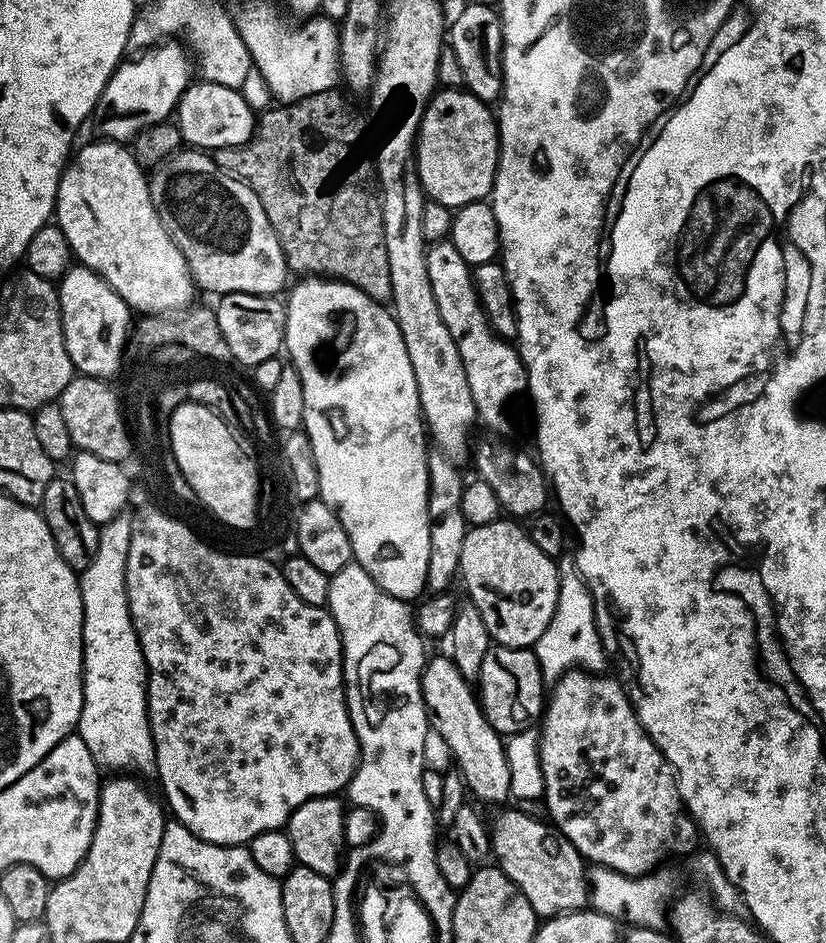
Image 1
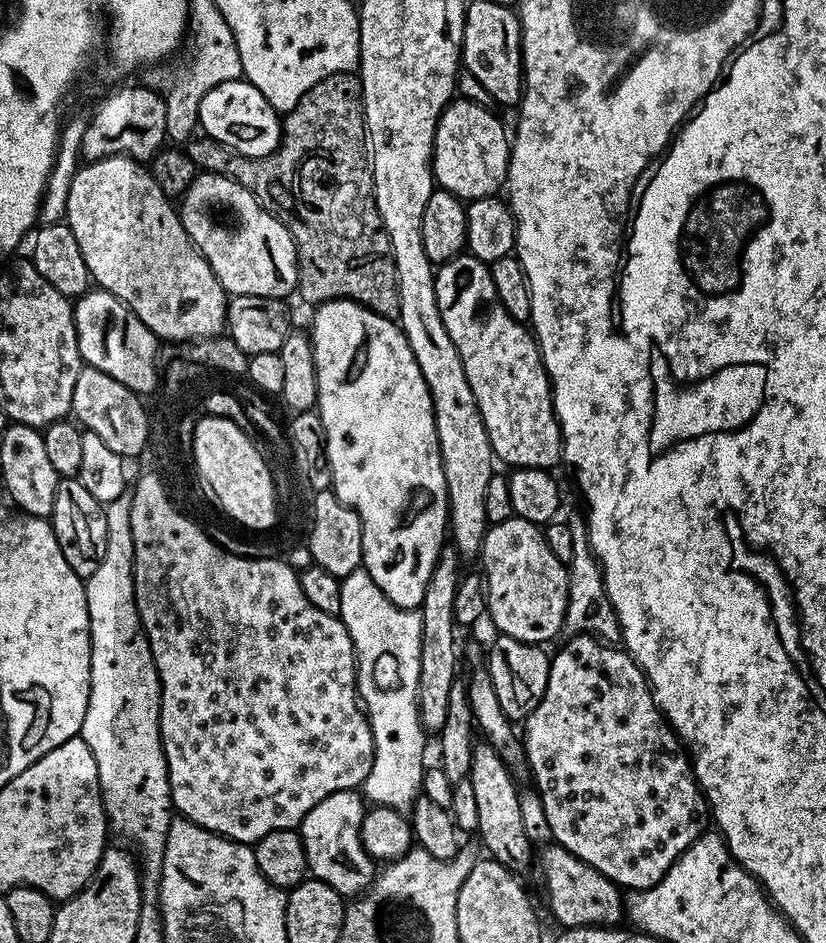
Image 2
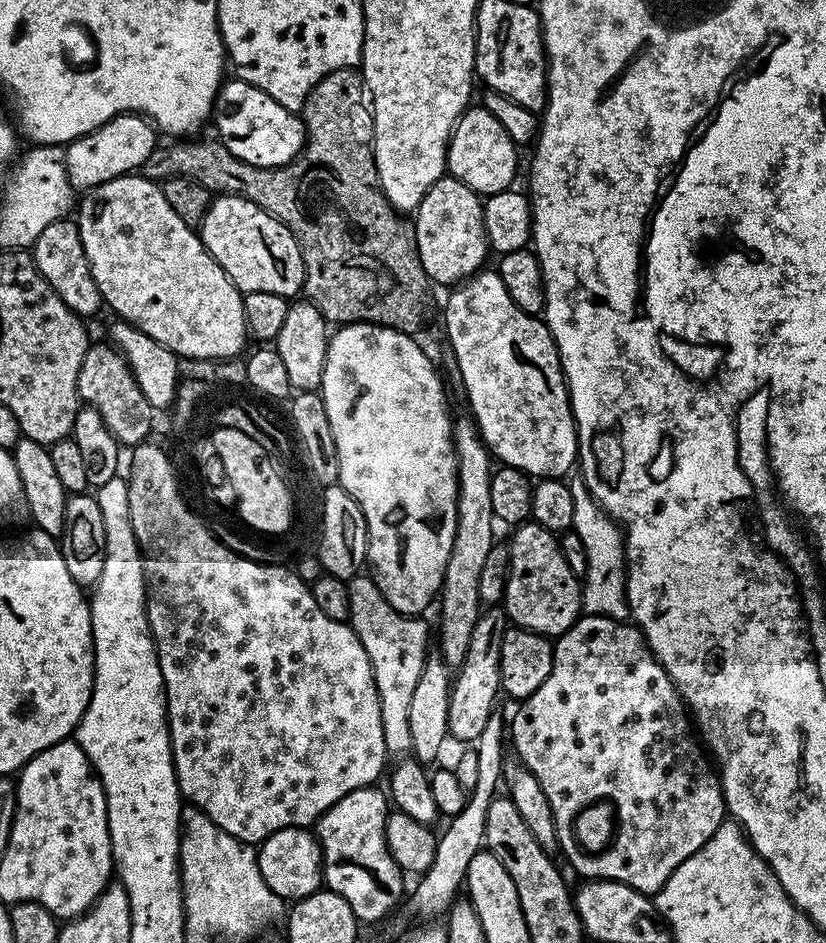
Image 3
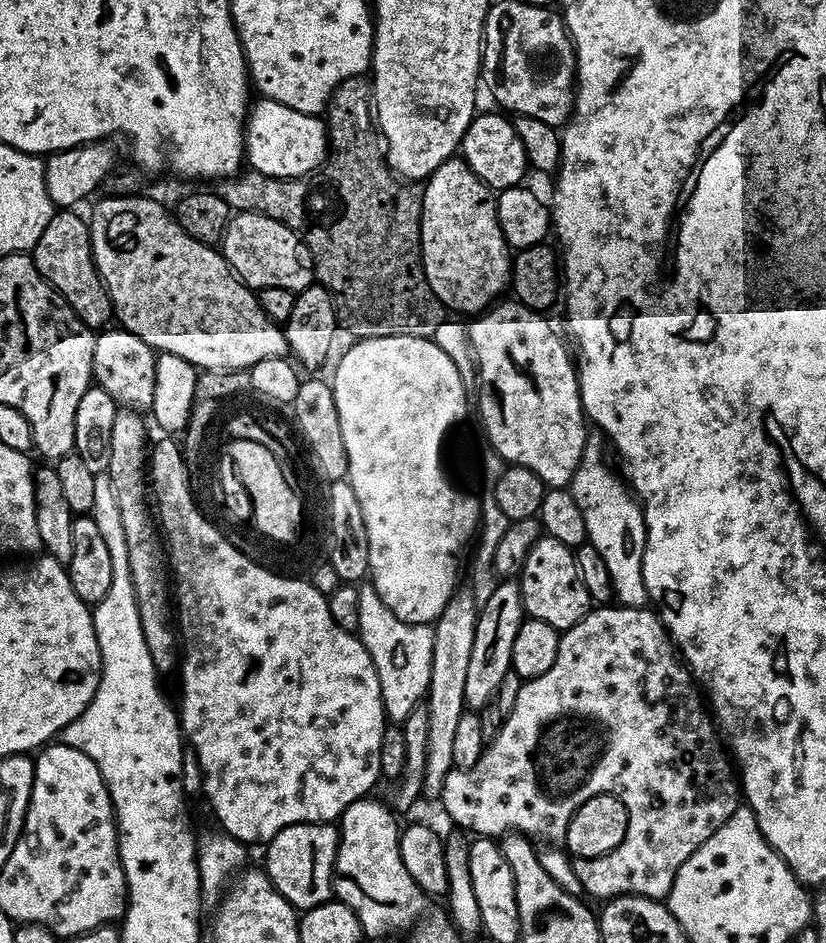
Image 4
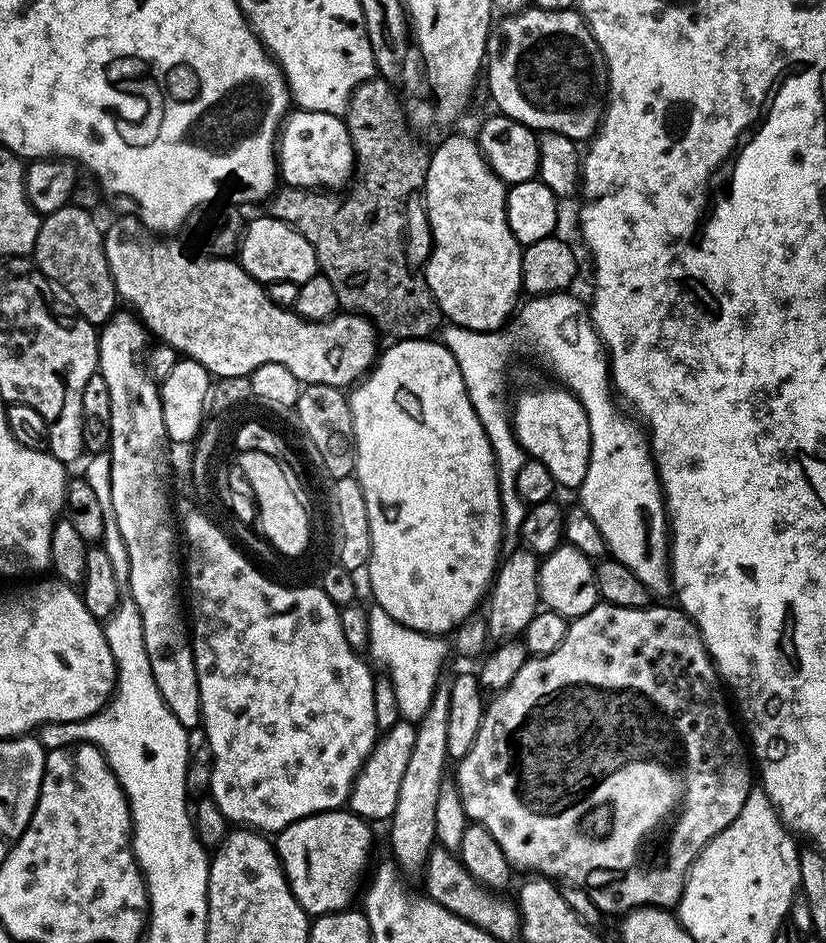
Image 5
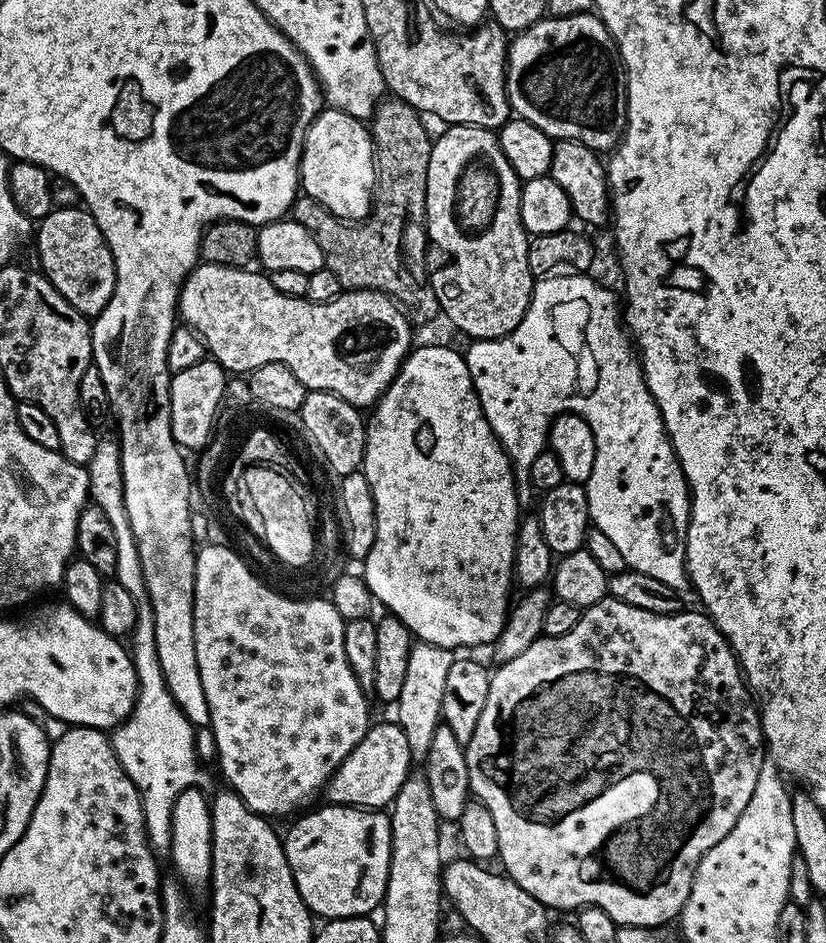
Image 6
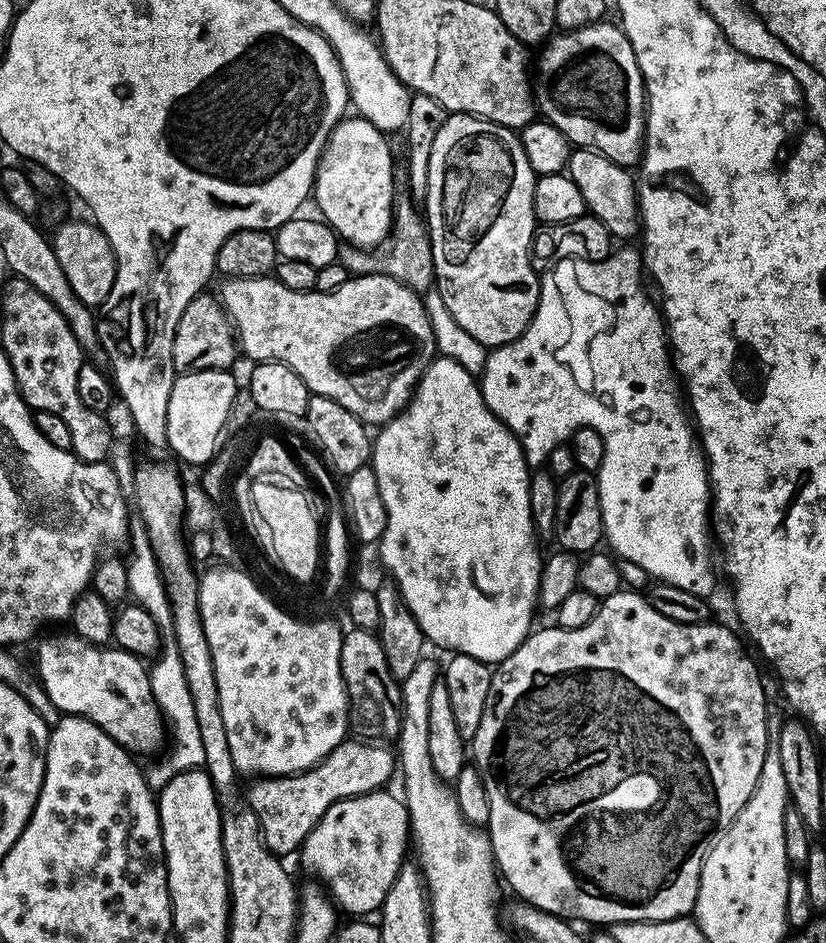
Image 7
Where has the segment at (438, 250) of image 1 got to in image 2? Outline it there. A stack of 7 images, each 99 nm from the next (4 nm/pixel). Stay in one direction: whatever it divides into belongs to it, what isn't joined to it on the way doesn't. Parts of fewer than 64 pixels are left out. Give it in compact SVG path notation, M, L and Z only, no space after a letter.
M461 254L439 265L435 274L438 314L442 314L446 334L450 334L450 342L454 342L458 350L458 358L462 358L466 382L470 382L470 390L474 390L474 398L478 402L495 459L502 460L510 468L553 469L554 465L561 463L563 441L560 438L560 423L552 405L552 383L548 380L548 371L535 336L499 304L492 269L478 258Z

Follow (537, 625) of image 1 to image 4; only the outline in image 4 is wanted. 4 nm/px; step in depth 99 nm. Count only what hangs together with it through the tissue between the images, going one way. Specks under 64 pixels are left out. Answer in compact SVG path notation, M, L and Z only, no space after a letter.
M542 534L534 542L520 567L518 583L525 613L533 620L550 622L557 630L574 627L590 611L586 582L578 574L576 553L553 536Z

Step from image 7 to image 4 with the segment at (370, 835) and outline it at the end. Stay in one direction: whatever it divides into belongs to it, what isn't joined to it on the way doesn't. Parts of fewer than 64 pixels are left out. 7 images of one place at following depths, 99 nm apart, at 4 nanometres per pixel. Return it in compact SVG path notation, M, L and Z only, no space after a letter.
M335 823L286 826L274 839L268 841L268 857L263 867L282 898L289 900L297 910L307 910L333 899L332 877L336 870L339 845L340 834Z

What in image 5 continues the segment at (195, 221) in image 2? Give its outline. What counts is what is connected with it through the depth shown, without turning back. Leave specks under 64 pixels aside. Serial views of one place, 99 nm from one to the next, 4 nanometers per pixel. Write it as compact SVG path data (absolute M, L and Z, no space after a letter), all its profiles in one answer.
M267 214L247 221L244 237L240 239L238 262L265 286L274 282L294 282L299 285L318 272L314 246L310 246L310 242L306 242L298 230Z

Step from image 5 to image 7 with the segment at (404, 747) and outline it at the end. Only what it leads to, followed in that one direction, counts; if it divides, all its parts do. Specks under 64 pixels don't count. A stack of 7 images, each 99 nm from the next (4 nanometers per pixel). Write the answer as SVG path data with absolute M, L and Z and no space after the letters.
M346 738L330 754L321 760L312 768L305 772L299 772L293 776L269 776L267 778L256 778L251 781L252 784L248 790L246 788L246 804L251 808L256 820L260 824L260 834L264 845L275 852L281 858L287 858L288 855L299 853L300 846L304 839L314 830L316 823L334 806L334 802L345 800L351 796L361 796L367 792L378 792L385 787L384 784L392 776L392 771L397 771L398 760L394 755L393 749L380 742L365 742L360 738Z

